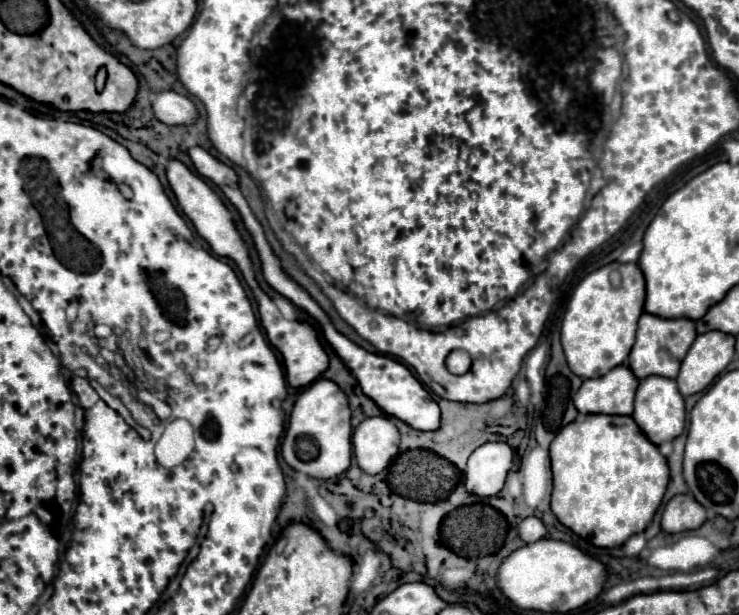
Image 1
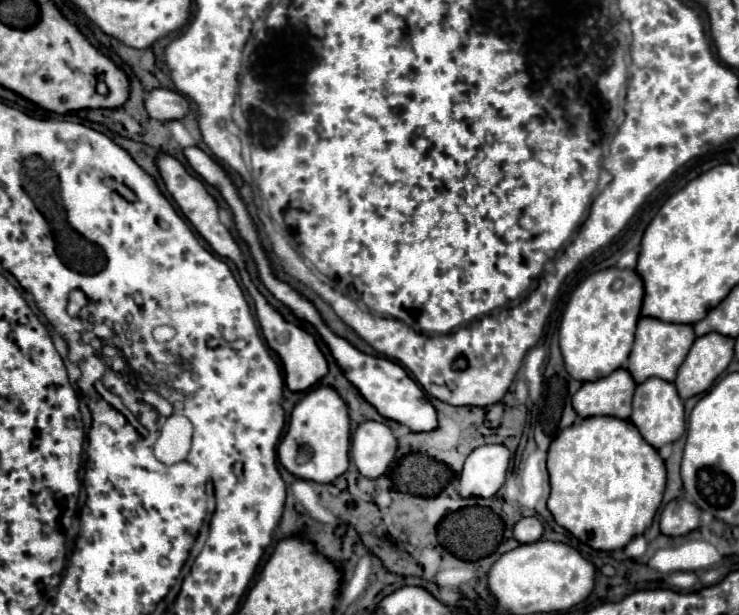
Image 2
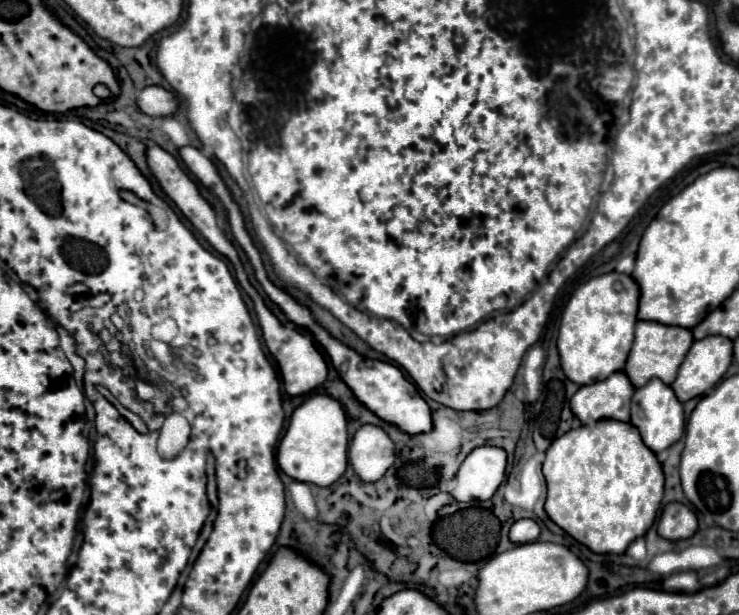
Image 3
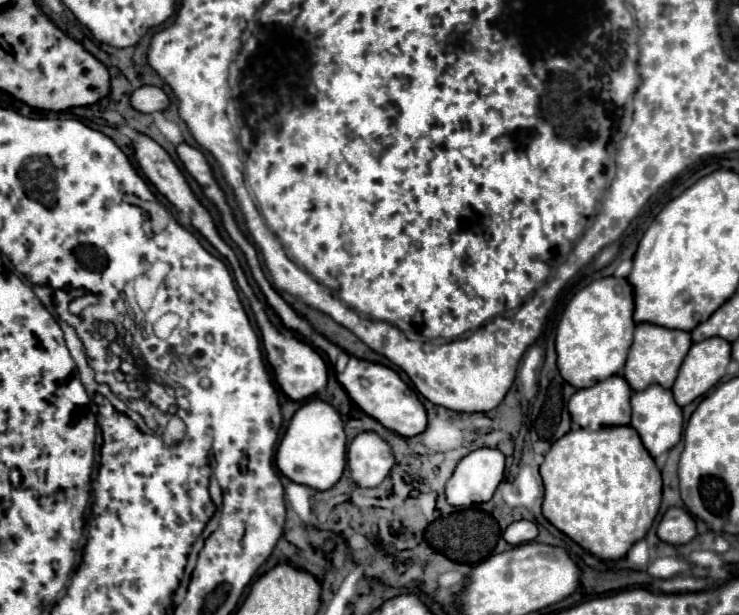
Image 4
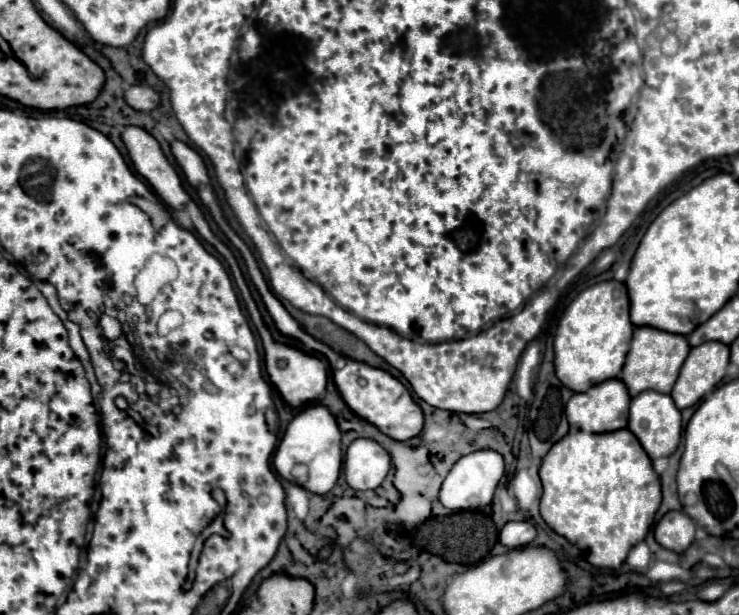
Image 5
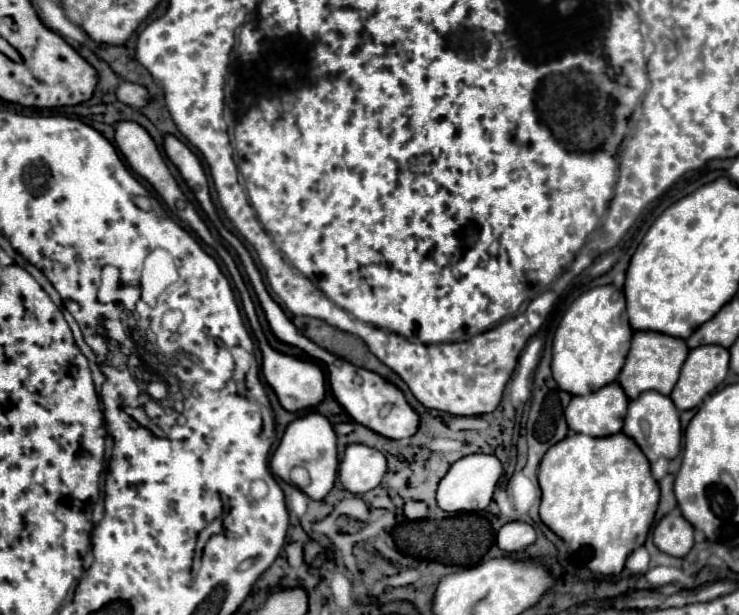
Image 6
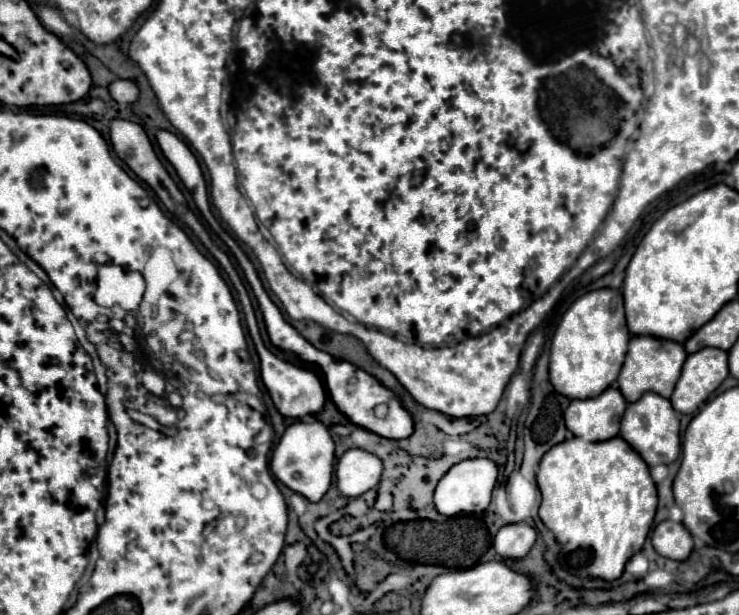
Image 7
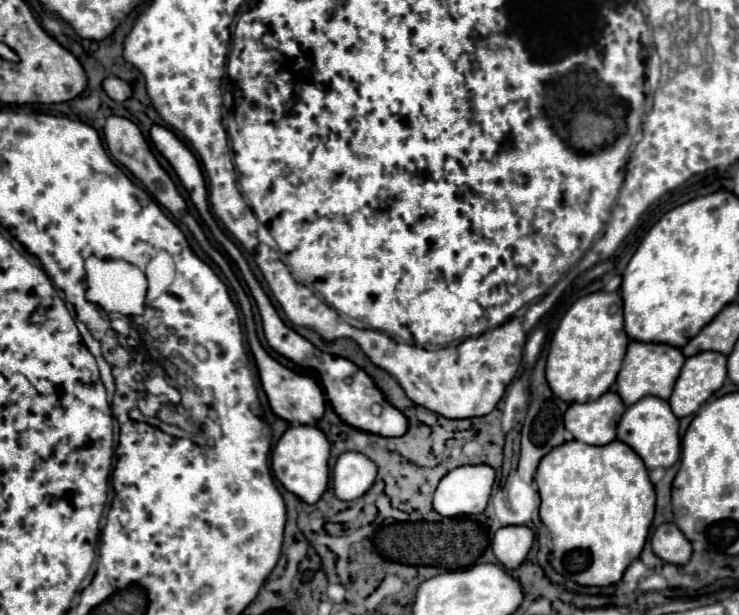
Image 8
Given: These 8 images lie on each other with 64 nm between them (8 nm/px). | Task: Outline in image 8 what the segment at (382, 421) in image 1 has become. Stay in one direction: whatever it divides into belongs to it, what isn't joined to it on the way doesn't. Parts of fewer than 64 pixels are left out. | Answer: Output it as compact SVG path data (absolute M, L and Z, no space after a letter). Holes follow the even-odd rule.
M344 452L334 464L332 486L338 500L356 500L360 498L376 478L376 464L360 452Z

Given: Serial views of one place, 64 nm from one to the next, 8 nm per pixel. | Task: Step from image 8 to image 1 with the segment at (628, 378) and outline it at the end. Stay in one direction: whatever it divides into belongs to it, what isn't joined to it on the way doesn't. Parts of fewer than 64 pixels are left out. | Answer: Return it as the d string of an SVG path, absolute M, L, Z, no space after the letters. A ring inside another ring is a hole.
M642 314L638 320L638 332L636 332L636 344L628 358L628 368L632 368L634 376L638 380L648 376L664 376L664 378L676 378L680 364L692 346L696 338L694 322L688 318L660 318L652 314Z

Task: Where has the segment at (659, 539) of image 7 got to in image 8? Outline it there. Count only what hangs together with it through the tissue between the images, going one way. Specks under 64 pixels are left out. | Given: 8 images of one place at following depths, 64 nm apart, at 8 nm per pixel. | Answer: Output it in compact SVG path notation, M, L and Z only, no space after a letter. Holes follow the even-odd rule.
M676 524L658 526L656 532L652 534L650 542L652 542L654 554L668 564L682 566L690 560L692 544L684 538L684 534L680 532L680 528Z

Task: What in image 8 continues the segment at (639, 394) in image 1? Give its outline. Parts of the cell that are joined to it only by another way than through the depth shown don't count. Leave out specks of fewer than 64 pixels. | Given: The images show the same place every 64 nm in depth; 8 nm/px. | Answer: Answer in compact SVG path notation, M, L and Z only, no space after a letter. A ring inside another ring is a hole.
M644 396L630 408L626 408L618 424L618 440L628 444L646 464L648 470L670 468L680 458L680 436L678 436L678 418L670 410L666 400L656 396Z

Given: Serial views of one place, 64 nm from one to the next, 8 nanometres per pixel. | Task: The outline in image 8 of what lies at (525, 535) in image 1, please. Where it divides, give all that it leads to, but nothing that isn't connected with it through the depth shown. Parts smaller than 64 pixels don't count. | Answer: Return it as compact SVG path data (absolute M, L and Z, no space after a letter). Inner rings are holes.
M504 526L496 530L492 538L492 550L506 570L514 570L526 558L532 542L534 534L528 526Z

